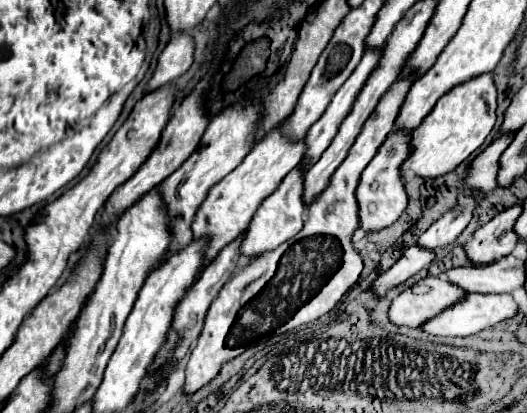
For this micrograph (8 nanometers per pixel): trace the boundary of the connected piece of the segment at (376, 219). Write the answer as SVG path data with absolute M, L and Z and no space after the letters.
M390 133L386 143L376 153L376 157L362 171L362 179L356 189L358 215L360 215L358 229L364 229L366 233L376 233L380 229L390 227L404 213L404 209L408 205L408 197L406 197L404 181L402 181L398 169L400 169L400 161L404 161L404 157L408 157L408 141L410 141L410 133Z

